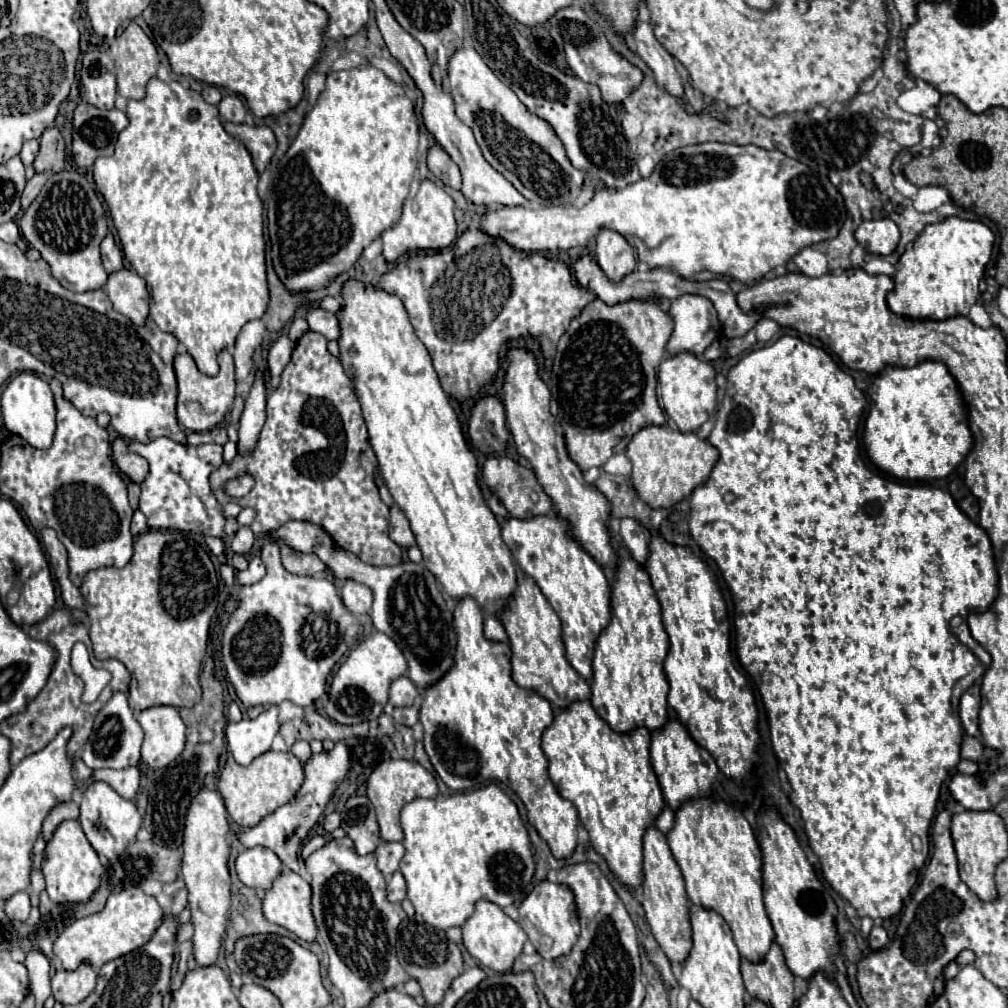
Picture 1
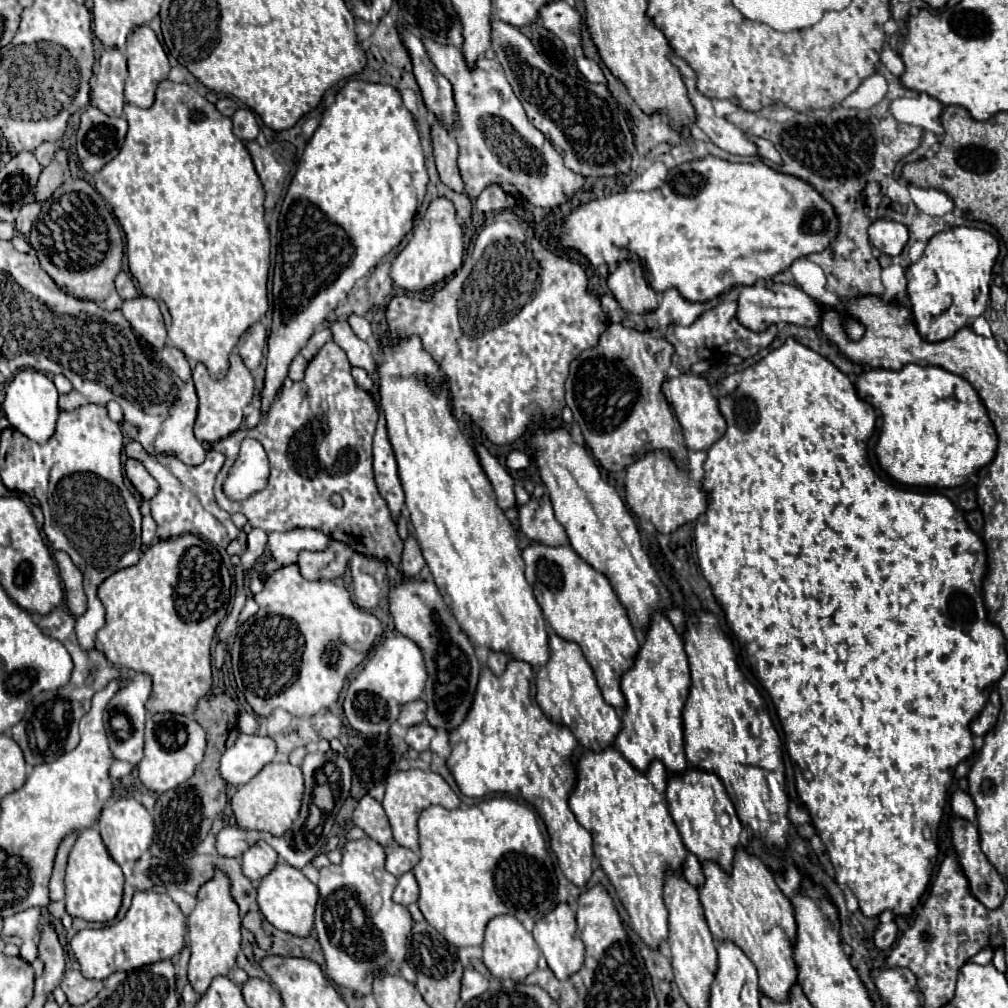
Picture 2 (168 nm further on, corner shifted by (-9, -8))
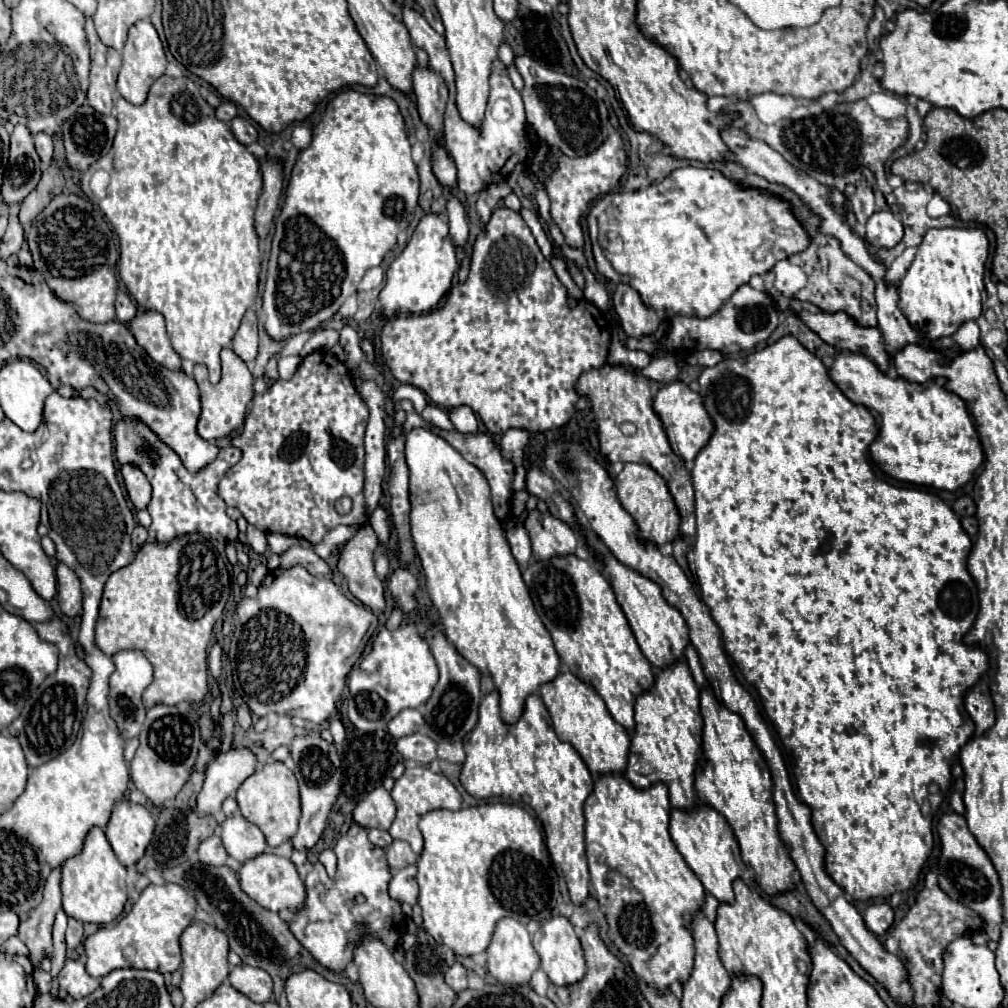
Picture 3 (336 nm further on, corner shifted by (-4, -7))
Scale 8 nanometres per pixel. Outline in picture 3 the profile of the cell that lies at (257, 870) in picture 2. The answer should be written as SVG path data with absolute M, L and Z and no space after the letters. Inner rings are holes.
M241 814L225 816L221 822L221 840L229 856L233 856L237 862L251 860L257 854L263 854L267 848L263 832Z

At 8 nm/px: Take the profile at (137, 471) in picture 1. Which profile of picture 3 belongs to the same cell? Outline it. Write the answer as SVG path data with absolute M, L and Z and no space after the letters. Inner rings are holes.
M131 464L121 466L121 476L123 476L129 500L133 502L135 510L147 508L147 504L151 500L151 484L149 484L147 476L143 476L143 472Z

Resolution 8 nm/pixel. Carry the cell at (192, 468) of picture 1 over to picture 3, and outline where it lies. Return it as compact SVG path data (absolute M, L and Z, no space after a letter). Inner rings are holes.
M135 418L117 420L115 428L113 428L113 438L115 438L117 462L137 466L153 486L153 498L147 506L147 510L153 518L153 522L149 526L151 540L155 540L159 544L169 544L171 540L191 534L191 532L211 536L219 542L237 540L237 534L239 534L237 524L235 524L235 520L231 520L225 514L227 506L217 494L219 480L239 460L239 458L235 458L235 454L237 454L235 446L223 444L219 456L209 466L205 466L203 470L193 474L193 472L185 470L179 456L171 448L167 448L167 444L163 444L159 440L159 436L155 436L155 432L151 432L151 428L147 428L141 420L135 420Z

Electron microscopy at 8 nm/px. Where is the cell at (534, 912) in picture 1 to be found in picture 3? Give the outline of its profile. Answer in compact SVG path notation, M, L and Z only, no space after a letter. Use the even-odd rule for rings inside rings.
M563 916L541 924L533 934L533 946L541 958L541 970L555 986L569 986L585 976L585 960L571 922Z

